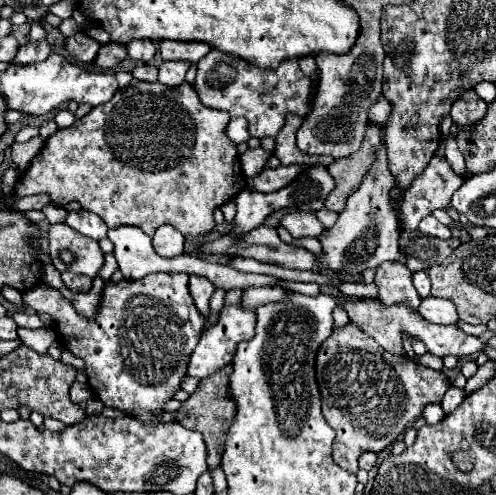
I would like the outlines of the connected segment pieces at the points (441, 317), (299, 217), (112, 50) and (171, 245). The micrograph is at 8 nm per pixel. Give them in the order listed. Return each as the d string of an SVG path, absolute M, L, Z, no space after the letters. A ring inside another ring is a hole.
M428 296L422 300L418 312L428 320L428 322L434 322L434 324L458 324L458 312L456 312L456 306L452 304L452 300L444 300L444 298L434 298L434 296Z
M292 212L282 218L282 226L294 236L294 238L304 238L304 236L314 236L318 238L324 232L322 222L316 218L312 212Z
M110 42L110 44L106 44L106 46L100 48L100 52L98 52L96 60L94 60L94 66L108 70L108 68L118 66L126 56L128 56L128 50L124 50L122 44Z
M160 226L152 240L154 240L154 250L158 256L172 258L184 252L184 236L172 226Z

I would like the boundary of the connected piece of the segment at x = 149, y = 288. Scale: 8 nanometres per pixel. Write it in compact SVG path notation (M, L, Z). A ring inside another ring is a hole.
M152 274L144 280L106 282L96 320L78 316L74 306L46 284L24 292L24 304L34 312L52 316L60 344L86 362L88 386L104 406L144 422L160 422L156 414L162 414L162 404L180 388L206 322L192 302L186 274Z

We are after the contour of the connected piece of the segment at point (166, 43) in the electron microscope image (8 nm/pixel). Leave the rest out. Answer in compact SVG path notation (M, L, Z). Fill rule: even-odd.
M162 40L160 42L160 54L164 60L188 60L198 62L206 52L210 50L204 42L174 42L174 40Z

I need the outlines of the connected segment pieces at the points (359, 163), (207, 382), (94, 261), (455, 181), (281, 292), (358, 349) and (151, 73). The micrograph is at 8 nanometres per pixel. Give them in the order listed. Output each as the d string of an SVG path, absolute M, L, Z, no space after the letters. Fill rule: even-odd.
M370 124L360 150L354 156L334 160L334 164L328 166L328 172L334 178L336 188L328 194L328 200L324 202L326 208L330 208L334 212L344 210L346 198L360 186L368 168L372 168L372 160L376 160L376 152L380 146L382 146L380 126Z
M232 364L224 366L220 372L214 372L212 376L200 380L196 392L182 402L182 406L176 410L176 420L188 428L188 430L196 430L204 436L206 448L208 448L208 470L218 468L220 458L222 458L222 450L224 450L224 440L228 434L228 428L236 416L236 406L234 402L230 402L228 396L228 376L232 372Z
M52 224L48 230L48 248L52 264L58 272L76 272L88 278L96 278L104 254L96 240L86 238L66 224Z
M434 156L428 168L412 182L410 190L404 194L404 200L398 204L400 226L404 230L416 230L424 216L450 204L452 192L458 190L462 182L464 180L452 172L446 158Z
M262 286L262 288L246 288L242 294L242 308L244 310L254 310L260 304L268 304L274 300L282 300L286 296L286 288L272 288L272 286Z
M348 324L344 328L334 328L332 336L322 344L316 356L316 378L322 394L322 414L326 422L336 430L334 462L340 468L354 474L358 472L358 458L364 452L380 454L384 448L394 444L404 434L404 430L410 428L420 418L422 410L428 404L442 402L442 396L450 386L444 372L424 368L420 364L410 362L408 358L386 354L384 348L376 344L376 340L360 332L360 328L356 328L354 324Z
M140 64L140 66L136 66L136 68L132 70L132 76L134 76L136 80L152 82L152 80L156 80L156 76L158 76L158 68L156 68L156 66L150 66L150 64Z

